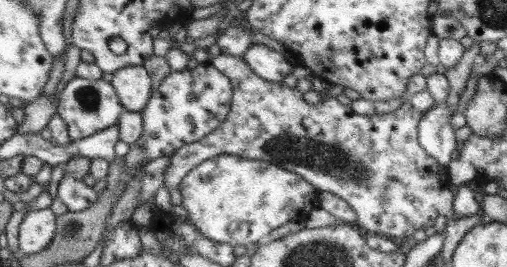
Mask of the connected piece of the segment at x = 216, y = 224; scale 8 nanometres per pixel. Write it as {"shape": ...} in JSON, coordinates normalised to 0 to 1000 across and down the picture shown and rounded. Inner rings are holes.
{"shape":[[[471,581],[424,584],[377,633],[351,697],[361,734],[361,779],[369,787],[375,839],[402,888],[430,914],[454,921],[499,918],[525,903],[538,861],[570,828],[602,828],[609,794],[629,772],[627,712],[580,644],[550,629],[521,599],[489,596]]]}

